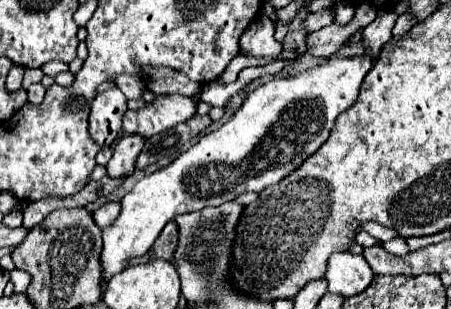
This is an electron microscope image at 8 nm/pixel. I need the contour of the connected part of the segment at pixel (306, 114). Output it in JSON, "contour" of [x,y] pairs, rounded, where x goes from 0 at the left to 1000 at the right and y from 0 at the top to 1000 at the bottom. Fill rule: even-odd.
{"contour":[[[809,181],[738,188],[663,246],[610,252],[610,259],[574,278],[570,291],[561,291],[508,395],[499,395],[481,421],[446,440],[432,472],[424,472],[415,492],[406,492],[375,537],[308,583],[299,595],[299,608],[286,628],[277,628],[277,641],[268,647],[268,693],[255,712],[255,725],[228,744],[224,848],[228,848],[233,913],[251,887],[268,880],[282,861],[286,835],[322,822],[339,796],[348,764],[357,757],[361,731],[375,712],[384,712],[392,693],[446,680],[455,667],[486,667],[490,654],[521,647],[539,621],[579,621],[592,602],[605,602],[605,595],[623,589],[632,570],[641,570],[645,557],[654,557],[685,505],[694,505],[721,466],[747,375],[765,350],[774,350],[787,330],[787,317],[796,311],[796,278],[805,265],[809,239],[823,227],[823,214],[827,214],[827,194],[809,188]]]}

